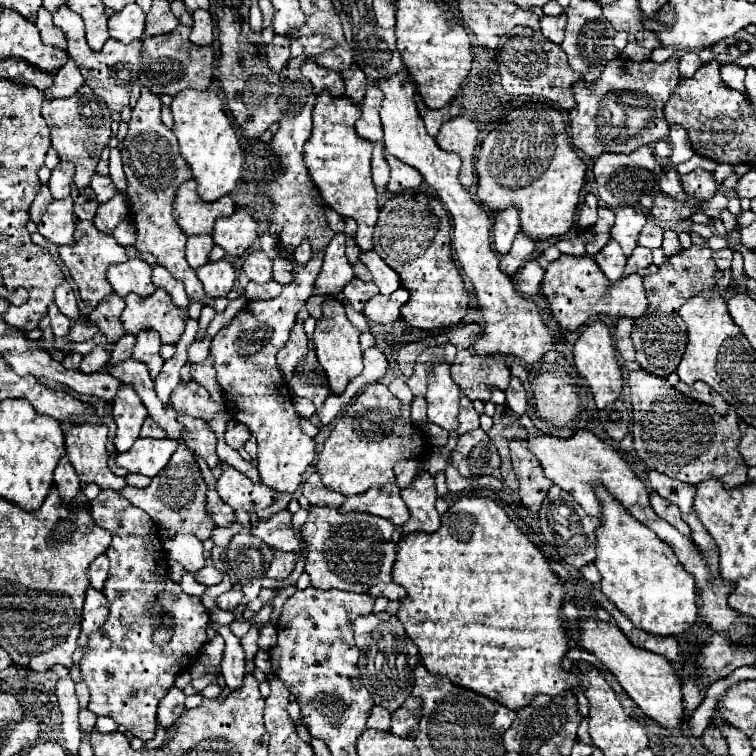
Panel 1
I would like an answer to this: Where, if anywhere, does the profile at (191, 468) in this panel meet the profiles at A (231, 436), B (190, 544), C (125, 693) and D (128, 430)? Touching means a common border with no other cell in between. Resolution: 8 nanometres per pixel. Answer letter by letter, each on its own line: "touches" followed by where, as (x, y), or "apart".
A: apart
B: touches (188, 533)
C: touches (139, 507)
D: apart

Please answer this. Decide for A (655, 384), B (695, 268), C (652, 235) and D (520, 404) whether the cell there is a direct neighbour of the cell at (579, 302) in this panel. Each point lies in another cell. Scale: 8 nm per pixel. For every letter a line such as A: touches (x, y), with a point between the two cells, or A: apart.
A: apart
B: touches (646, 299)
C: apart
D: apart

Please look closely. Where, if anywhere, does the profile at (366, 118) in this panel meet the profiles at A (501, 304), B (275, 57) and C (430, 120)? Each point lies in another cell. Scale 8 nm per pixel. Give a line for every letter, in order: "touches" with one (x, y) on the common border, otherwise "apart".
A: touches (380, 108)
B: apart
C: apart

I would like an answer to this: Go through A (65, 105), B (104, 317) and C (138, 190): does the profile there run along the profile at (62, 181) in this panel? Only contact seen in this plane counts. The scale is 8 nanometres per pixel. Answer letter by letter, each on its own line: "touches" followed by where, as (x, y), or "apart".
A: touches (72, 165)
B: apart
C: apart

